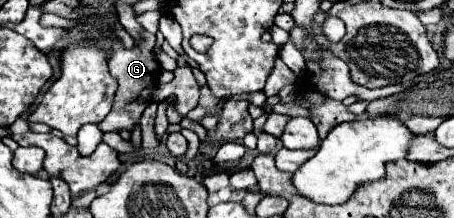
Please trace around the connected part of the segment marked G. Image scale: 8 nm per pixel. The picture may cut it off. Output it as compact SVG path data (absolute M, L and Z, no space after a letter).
M141 30L139 32L139 42L135 42L133 48L125 48L117 40L107 46L107 48L111 48L111 52L109 52L111 56L107 58L107 64L109 64L109 72L117 80L117 92L115 92L111 112L99 124L101 132L117 132L117 134L121 130L133 132L135 126L139 124L141 116L143 116L143 110L153 102L153 90L155 90L157 78L161 74L161 66L155 58L155 52L153 52L155 44L157 44L157 38L151 32Z

